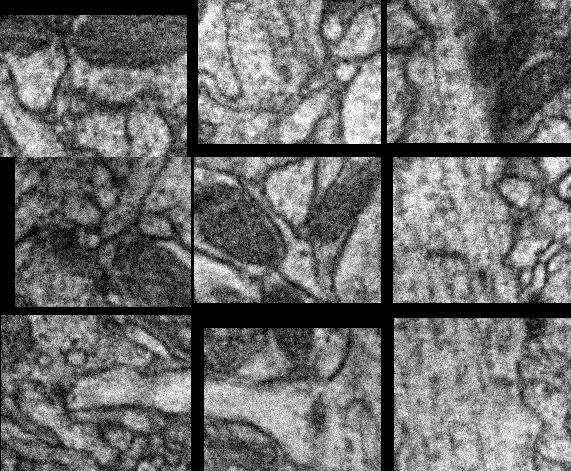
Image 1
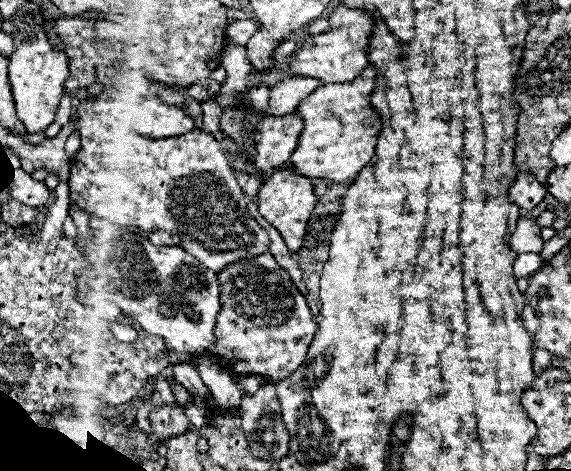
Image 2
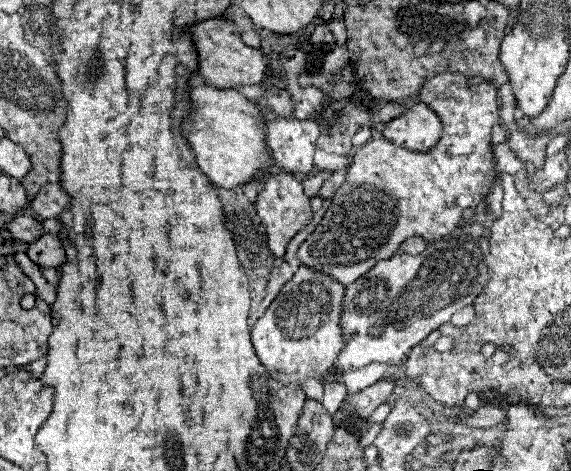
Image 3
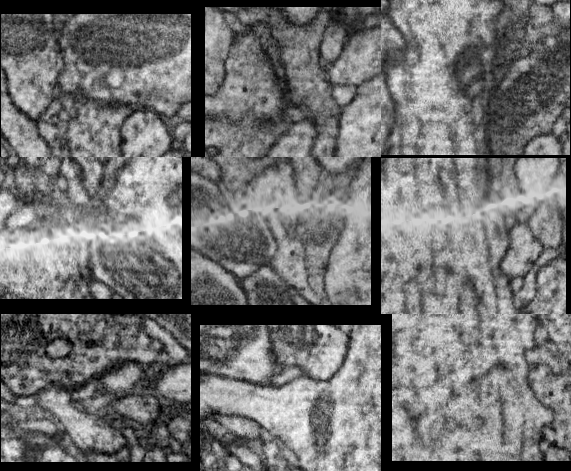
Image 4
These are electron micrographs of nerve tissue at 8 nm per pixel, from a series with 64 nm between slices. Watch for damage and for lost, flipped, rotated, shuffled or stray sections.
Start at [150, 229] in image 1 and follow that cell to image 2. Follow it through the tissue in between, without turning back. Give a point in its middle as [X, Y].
[158, 238]

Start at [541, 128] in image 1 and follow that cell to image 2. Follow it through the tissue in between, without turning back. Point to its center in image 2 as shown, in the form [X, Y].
[565, 148]

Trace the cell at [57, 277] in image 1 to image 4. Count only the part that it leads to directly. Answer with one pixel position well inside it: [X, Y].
[41, 282]

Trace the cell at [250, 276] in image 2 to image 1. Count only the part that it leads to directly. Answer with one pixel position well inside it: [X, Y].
[319, 347]

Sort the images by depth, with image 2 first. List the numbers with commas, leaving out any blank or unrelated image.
2, 3, 4, 1

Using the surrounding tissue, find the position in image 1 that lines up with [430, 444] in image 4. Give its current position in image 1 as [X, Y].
[425, 460]

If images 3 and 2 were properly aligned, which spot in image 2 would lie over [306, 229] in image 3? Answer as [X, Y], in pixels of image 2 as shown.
[266, 218]

